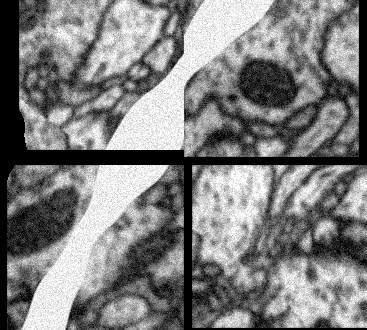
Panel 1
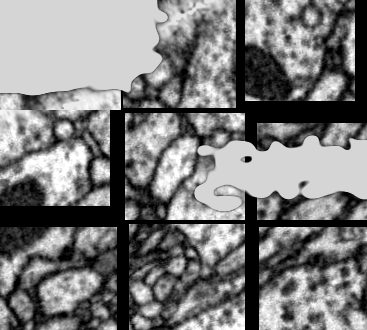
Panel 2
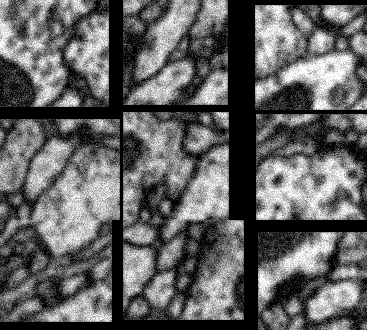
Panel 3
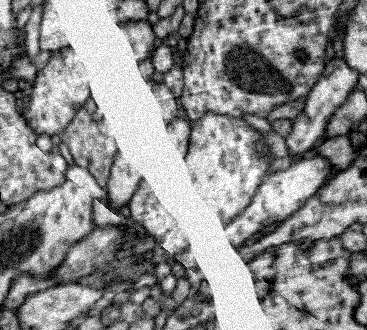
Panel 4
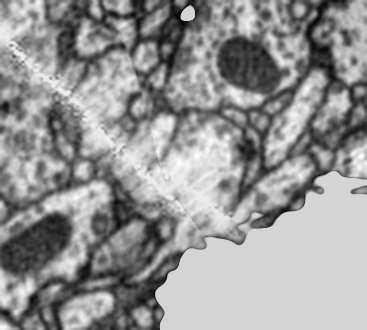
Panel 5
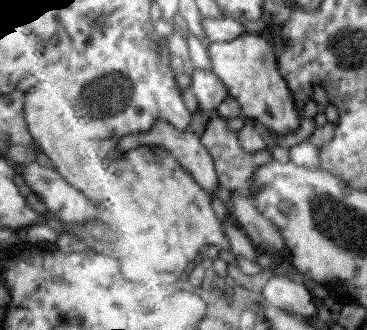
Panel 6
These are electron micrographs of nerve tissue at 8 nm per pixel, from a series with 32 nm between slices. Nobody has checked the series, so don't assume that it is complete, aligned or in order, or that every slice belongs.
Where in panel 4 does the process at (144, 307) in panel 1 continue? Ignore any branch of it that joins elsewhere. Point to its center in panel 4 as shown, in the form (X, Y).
(45, 315)

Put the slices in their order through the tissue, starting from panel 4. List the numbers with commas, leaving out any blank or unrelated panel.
4, 2, 5, 3, 6, 1

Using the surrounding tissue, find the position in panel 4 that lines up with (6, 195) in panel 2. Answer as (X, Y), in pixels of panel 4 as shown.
(10, 233)

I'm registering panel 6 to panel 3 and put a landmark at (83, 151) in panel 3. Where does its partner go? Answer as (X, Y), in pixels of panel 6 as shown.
(161, 150)

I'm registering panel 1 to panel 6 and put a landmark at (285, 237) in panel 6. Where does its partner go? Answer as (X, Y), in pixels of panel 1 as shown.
(121, 251)

